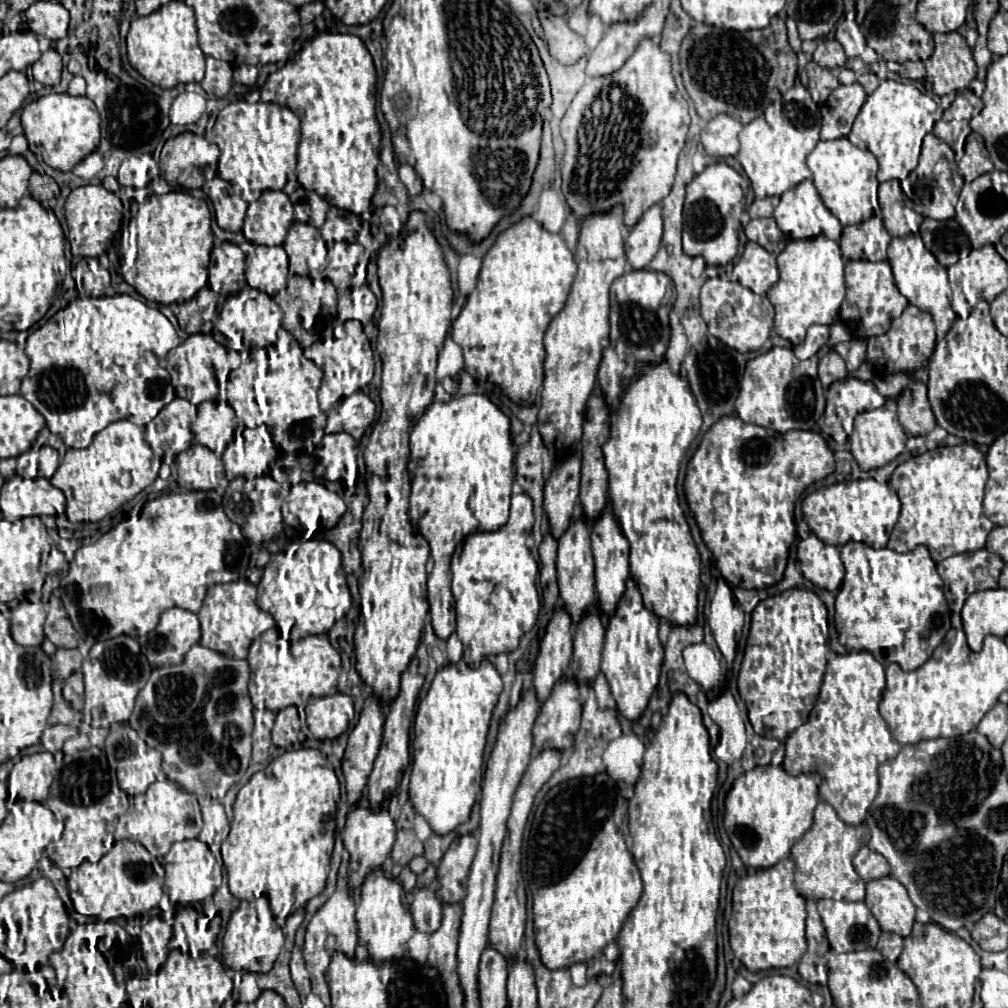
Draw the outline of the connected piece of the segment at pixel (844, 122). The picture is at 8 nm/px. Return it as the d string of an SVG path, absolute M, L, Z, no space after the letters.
M860 83L840 85L828 97L822 109L820 139L840 139L852 129L852 123L866 101L866 91Z

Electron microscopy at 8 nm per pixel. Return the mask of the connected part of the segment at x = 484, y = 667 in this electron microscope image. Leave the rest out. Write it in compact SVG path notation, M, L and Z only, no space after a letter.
M462 659L454 665L442 667L432 685L428 695L420 701L414 721L414 763L410 775L410 803L416 813L420 813L436 835L448 835L460 823L470 819L472 805L476 795L480 793L482 783L482 765L484 765L484 747L488 737L488 727L492 719L492 711L498 703L498 695L502 691L502 679L492 667L488 659L480 663L478 669L470 669Z

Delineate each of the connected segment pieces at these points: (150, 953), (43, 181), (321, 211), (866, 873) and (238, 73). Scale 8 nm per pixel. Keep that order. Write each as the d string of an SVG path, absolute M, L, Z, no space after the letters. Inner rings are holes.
M154 917L142 926L138 939L144 961L150 969L150 973L157 973L160 965L164 965L164 961L167 960L168 943L171 937L172 926L160 917Z
M32 173L30 177L30 187L28 191L32 193L34 199L38 201L46 201L46 199L52 199L52 197L58 197L60 195L60 187L56 185L56 181L48 175L40 175L40 173Z
M298 187L292 195L290 201L294 205L294 213L296 219L302 223L312 223L314 227L322 227L324 219L326 219L326 211L328 211L328 203L316 195L314 191L308 191L304 187Z
M862 847L856 857L854 857L854 869L856 873L868 883L872 879L880 879L880 877L886 877L890 873L890 865L888 861L880 855L880 853L874 853L870 851L868 847Z
M241 65L234 71L234 81L242 83L242 85L254 85L258 79L259 69L252 65Z

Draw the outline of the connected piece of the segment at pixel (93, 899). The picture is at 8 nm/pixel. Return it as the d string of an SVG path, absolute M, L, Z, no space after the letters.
M116 841L112 851L106 853L98 863L82 863L68 877L70 899L75 911L98 917L100 921L112 921L118 917L132 917L150 911L162 897L162 883L154 879L150 853L134 841Z

